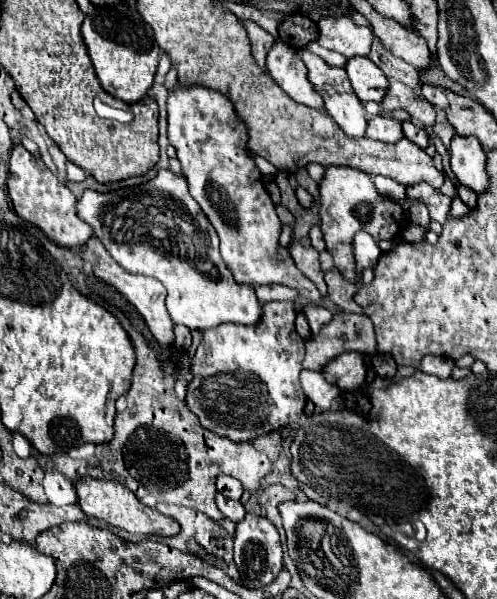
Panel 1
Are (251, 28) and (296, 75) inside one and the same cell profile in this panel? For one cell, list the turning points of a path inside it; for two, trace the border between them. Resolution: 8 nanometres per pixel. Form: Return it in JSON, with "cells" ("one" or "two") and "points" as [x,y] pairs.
{"cells":"two","points":[[267,72],[266,58],[268,57],[268,52],[270,52],[271,47],[274,47],[276,40]]}

